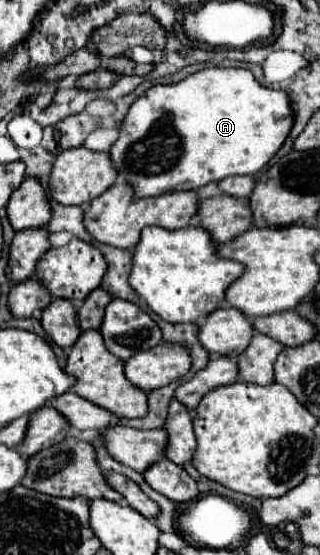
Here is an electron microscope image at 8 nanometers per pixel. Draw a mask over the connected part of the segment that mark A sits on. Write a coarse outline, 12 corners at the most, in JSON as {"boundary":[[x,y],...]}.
{"boundary":[[245,68],[133,102],[109,154],[137,198],[255,174],[293,102]]}

